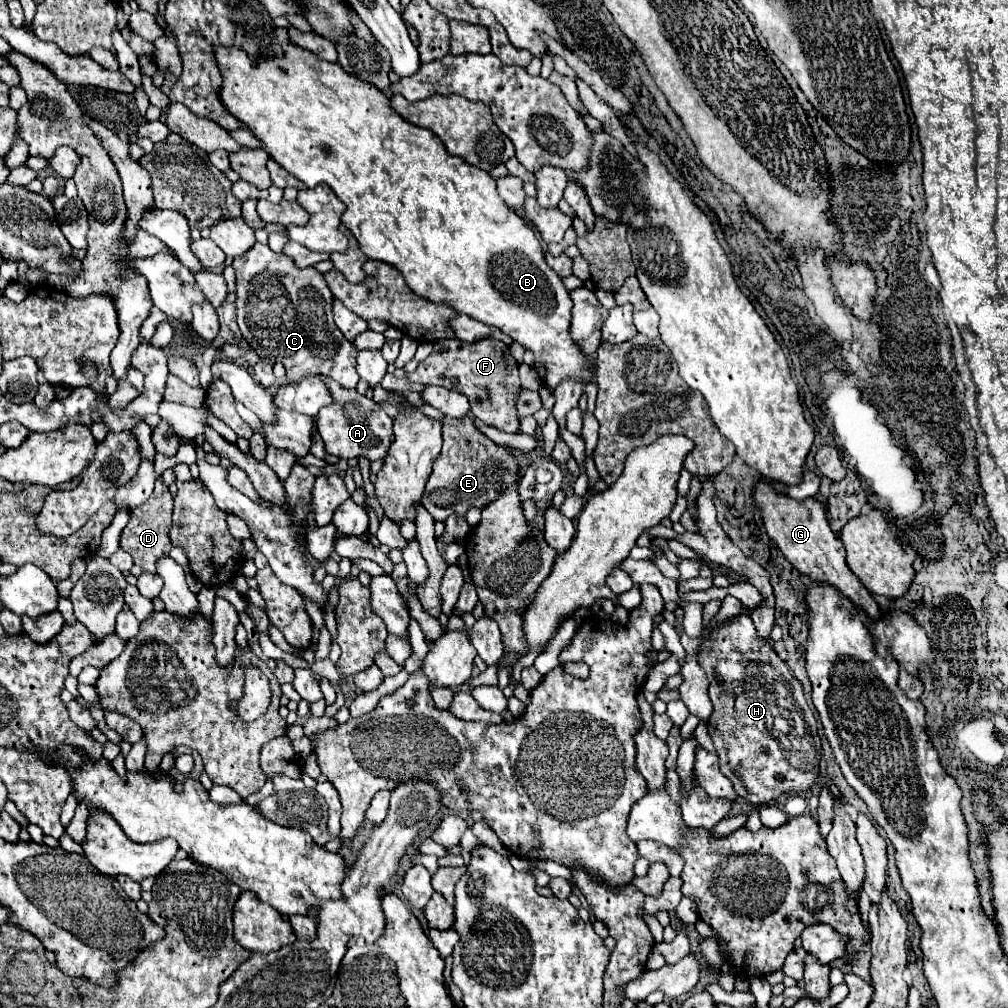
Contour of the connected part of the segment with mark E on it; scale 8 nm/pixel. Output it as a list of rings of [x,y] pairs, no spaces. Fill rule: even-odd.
[[[443,416],[441,426],[443,450],[437,458],[437,464],[433,466],[433,474],[423,496],[423,506],[435,520],[445,522],[451,514],[465,518],[469,508],[485,508],[487,504],[491,504],[491,500],[495,500],[495,496],[499,496],[499,492],[503,492],[503,488],[509,488],[511,484],[517,484],[521,480],[519,460],[505,446],[499,446],[483,436],[473,426],[473,420],[469,416]]]

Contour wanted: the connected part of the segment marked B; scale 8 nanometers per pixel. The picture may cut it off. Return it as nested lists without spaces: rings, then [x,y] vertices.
[[[295,44],[283,46],[283,52],[285,52],[283,58],[265,58],[265,60],[259,60],[257,66],[253,66],[253,60],[245,52],[241,52],[237,48],[217,48],[217,62],[219,62],[219,68],[223,70],[221,72],[223,74],[221,100],[227,106],[227,110],[233,116],[237,116],[263,142],[267,154],[277,164],[281,164],[287,172],[291,172],[295,178],[305,182],[307,188],[315,188],[319,182],[325,182],[327,186],[331,186],[331,190],[337,194],[337,198],[347,204],[347,210],[345,210],[341,222],[357,238],[359,248],[363,250],[363,254],[367,258],[371,258],[371,260],[379,260],[379,262],[387,262],[387,264],[395,266],[403,274],[403,278],[405,278],[407,286],[411,288],[411,292],[415,292],[419,298],[431,300],[435,304],[447,304],[457,314],[465,314],[469,318],[475,318],[475,320],[479,320],[479,322],[483,322],[487,326],[495,326],[497,330],[507,334],[513,342],[519,342],[521,346],[529,348],[533,352],[533,356],[535,356],[535,370],[537,370],[537,374],[543,380],[543,386],[547,390],[553,392],[555,386],[559,382],[563,382],[563,380],[575,380],[575,382],[583,382],[583,384],[593,380],[593,372],[591,372],[589,362],[585,360],[585,354],[581,352],[581,348],[573,342],[573,338],[569,334],[571,308],[573,308],[569,290],[565,288],[563,280],[555,274],[555,270],[551,270],[547,266],[543,248],[541,248],[533,228],[521,216],[517,216],[511,208],[507,208],[503,204],[503,200],[497,194],[497,186],[495,186],[495,180],[491,178],[491,174],[477,168],[477,166],[465,164],[461,158],[455,158],[455,156],[447,154],[443,142],[431,130],[415,126],[415,124],[403,120],[389,106],[389,98],[381,90],[375,90],[371,84],[367,84],[363,80],[357,80],[355,76],[343,72],[343,68],[339,68],[339,64],[325,62],[325,60],[317,58],[315,54],[303,50],[303,48],[295,46]]]

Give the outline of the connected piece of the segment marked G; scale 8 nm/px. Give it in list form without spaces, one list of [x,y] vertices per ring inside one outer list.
[[[763,480],[755,488],[755,504],[763,516],[767,534],[779,546],[779,550],[785,554],[785,558],[791,562],[795,570],[799,570],[803,576],[807,576],[813,582],[827,582],[835,586],[845,598],[857,604],[857,608],[861,608],[871,620],[881,618],[879,604],[869,594],[869,590],[861,584],[861,580],[849,570],[845,562],[845,548],[841,540],[831,532],[825,506],[821,502],[817,502],[815,498],[797,502],[789,496],[779,496],[773,482]]]

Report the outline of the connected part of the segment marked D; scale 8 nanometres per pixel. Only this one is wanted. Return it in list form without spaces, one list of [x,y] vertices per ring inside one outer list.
[[[159,478],[155,482],[155,490],[153,490],[151,498],[145,504],[141,504],[139,508],[135,508],[135,512],[131,512],[131,518],[129,518],[127,526],[121,532],[121,540],[119,540],[121,550],[131,554],[133,562],[137,566],[141,566],[143,572],[153,574],[155,566],[157,566],[157,560],[171,552],[171,542],[169,542],[171,512],[173,512],[173,496],[169,492],[169,486]]]

